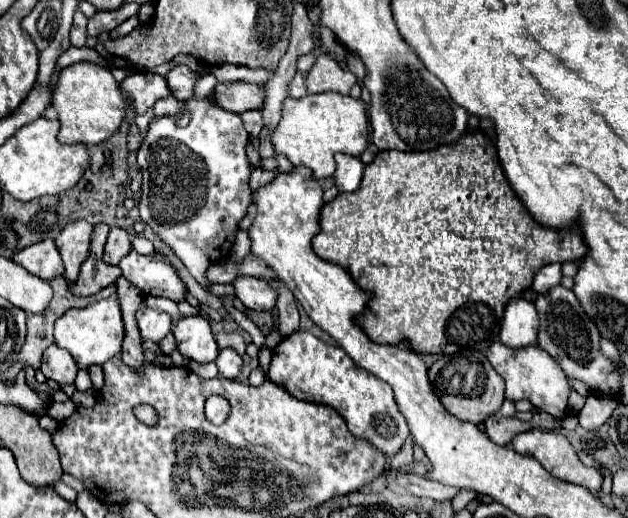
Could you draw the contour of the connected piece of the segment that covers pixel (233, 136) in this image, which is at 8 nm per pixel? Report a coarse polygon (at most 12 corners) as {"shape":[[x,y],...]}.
{"shape":[[240,115],[156,117],[140,217],[208,289],[252,203]]}

